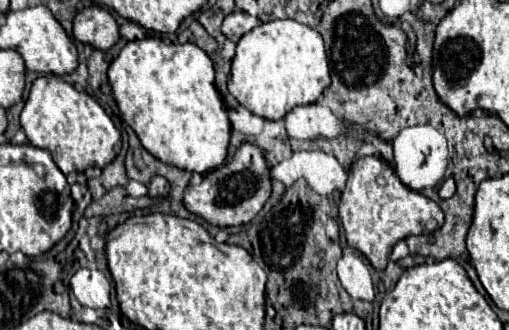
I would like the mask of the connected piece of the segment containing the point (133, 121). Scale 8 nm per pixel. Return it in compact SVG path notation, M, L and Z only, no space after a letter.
M158 37L130 41L112 61L108 81L122 119L158 161L196 173L212 171L226 161L228 109L214 85L214 65L198 45L164 43Z

